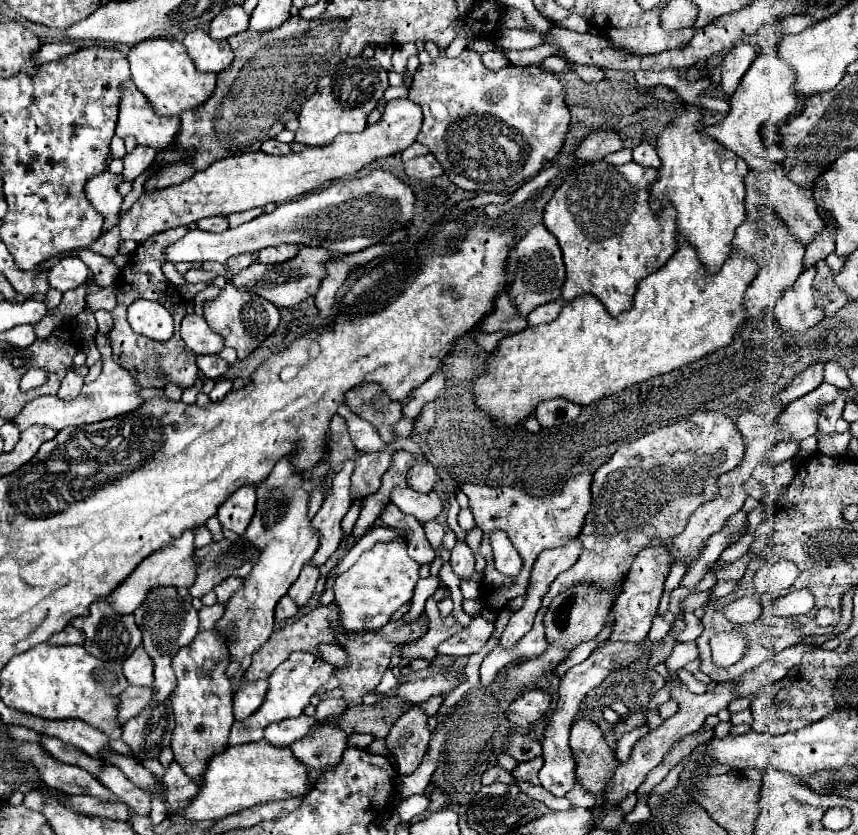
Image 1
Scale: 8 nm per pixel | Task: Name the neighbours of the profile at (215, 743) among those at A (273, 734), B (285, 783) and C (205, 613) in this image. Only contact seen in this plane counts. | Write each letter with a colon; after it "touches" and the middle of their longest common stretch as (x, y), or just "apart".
A: apart
B: touches (208, 762)
C: touches (207, 629)

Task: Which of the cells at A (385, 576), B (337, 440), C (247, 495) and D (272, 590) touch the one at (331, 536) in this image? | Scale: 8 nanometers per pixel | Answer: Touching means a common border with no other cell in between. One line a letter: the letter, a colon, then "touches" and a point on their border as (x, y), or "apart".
A: apart
B: touches (343, 463)
C: apart
D: touches (319, 539)

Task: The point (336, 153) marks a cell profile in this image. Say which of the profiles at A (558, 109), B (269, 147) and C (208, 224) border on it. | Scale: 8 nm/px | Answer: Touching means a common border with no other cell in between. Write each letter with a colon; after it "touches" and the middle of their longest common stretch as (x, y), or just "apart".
A: touches (421, 115)
B: touches (274, 154)
C: touches (211, 216)

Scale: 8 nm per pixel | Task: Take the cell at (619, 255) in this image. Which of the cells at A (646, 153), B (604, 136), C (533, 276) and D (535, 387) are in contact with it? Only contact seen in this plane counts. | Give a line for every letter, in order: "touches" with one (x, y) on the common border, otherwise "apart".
A: touches (643, 165)
B: touches (593, 161)
C: touches (561, 254)
D: touches (634, 292)

